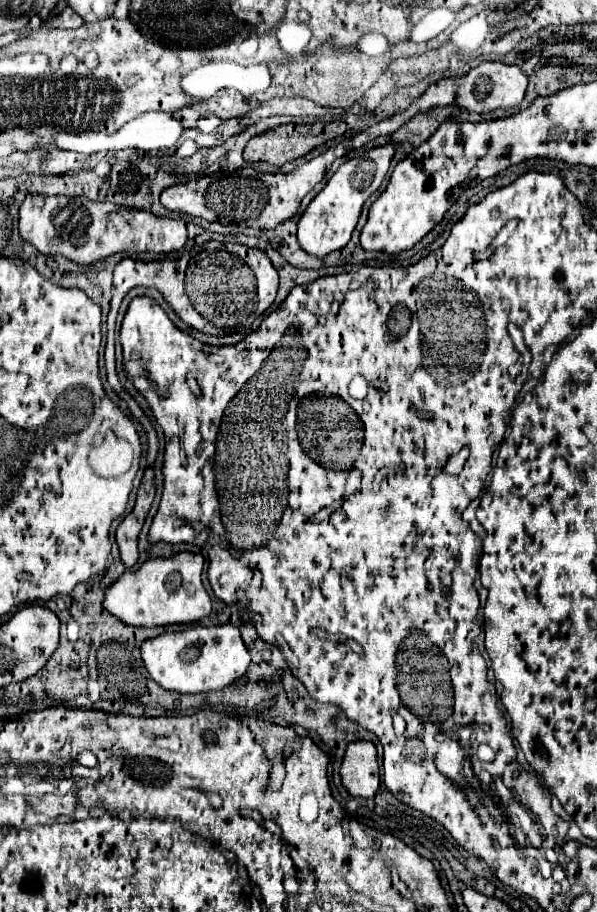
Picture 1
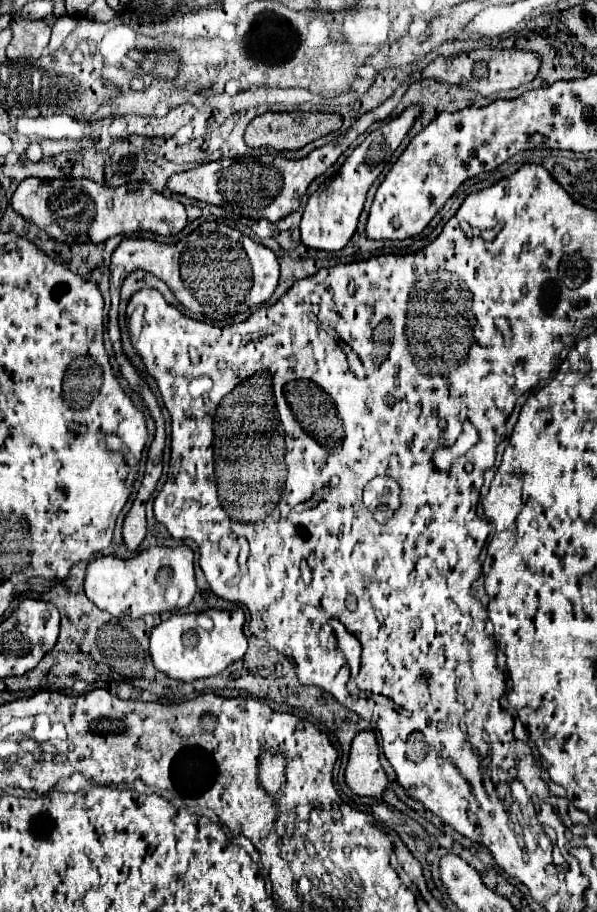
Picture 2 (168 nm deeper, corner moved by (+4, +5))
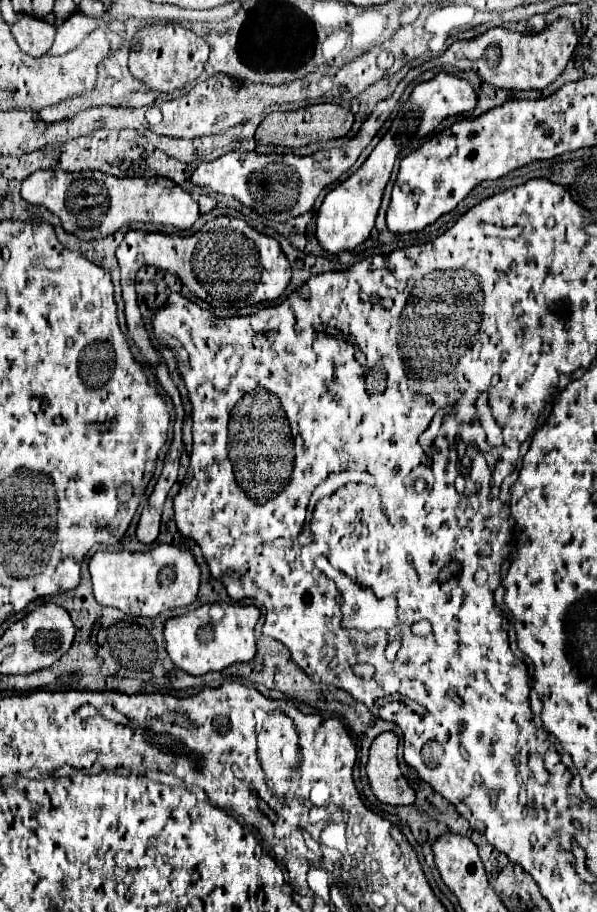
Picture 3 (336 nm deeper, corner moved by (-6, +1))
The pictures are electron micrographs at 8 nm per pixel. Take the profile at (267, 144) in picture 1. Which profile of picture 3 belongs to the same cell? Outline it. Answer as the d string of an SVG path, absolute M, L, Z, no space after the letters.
M319 104L313 106L311 112L311 120L305 120L305 112L303 110L295 110L295 112L271 112L257 128L255 140L259 144L275 144L275 146L291 146L291 148L299 148L299 146L309 146L309 144L323 144L327 140L333 138L341 138L347 136L347 132L353 126L353 114L337 104Z

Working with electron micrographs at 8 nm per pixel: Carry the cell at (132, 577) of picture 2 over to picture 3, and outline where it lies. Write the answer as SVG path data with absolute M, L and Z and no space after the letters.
M159 544L149 552L95 552L89 560L93 594L101 606L113 606L133 616L159 616L165 610L189 606L197 600L201 568L189 550Z

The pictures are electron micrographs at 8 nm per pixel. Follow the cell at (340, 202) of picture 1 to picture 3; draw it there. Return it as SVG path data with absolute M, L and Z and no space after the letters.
M441 72L433 80L417 84L409 100L403 104L403 108L395 116L387 134L383 134L383 138L373 148L373 152L367 156L367 160L361 164L361 168L325 196L317 212L317 240L321 248L331 254L337 254L343 250L355 250L359 244L363 244L373 230L377 210L381 204L381 196L391 178L399 152L407 148L409 142L421 140L427 134L431 134L439 126L441 120L469 112L475 108L475 104L477 104L475 90L463 78Z

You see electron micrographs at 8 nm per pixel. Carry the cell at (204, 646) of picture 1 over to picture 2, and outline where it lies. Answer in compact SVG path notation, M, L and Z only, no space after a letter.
M241 608L211 610L211 620L213 620L211 630L197 626L195 614L175 614L163 620L159 626L155 626L151 632L151 658L155 668L171 678L191 682L215 676L229 664L243 658L247 652L247 638L243 634L245 612Z

